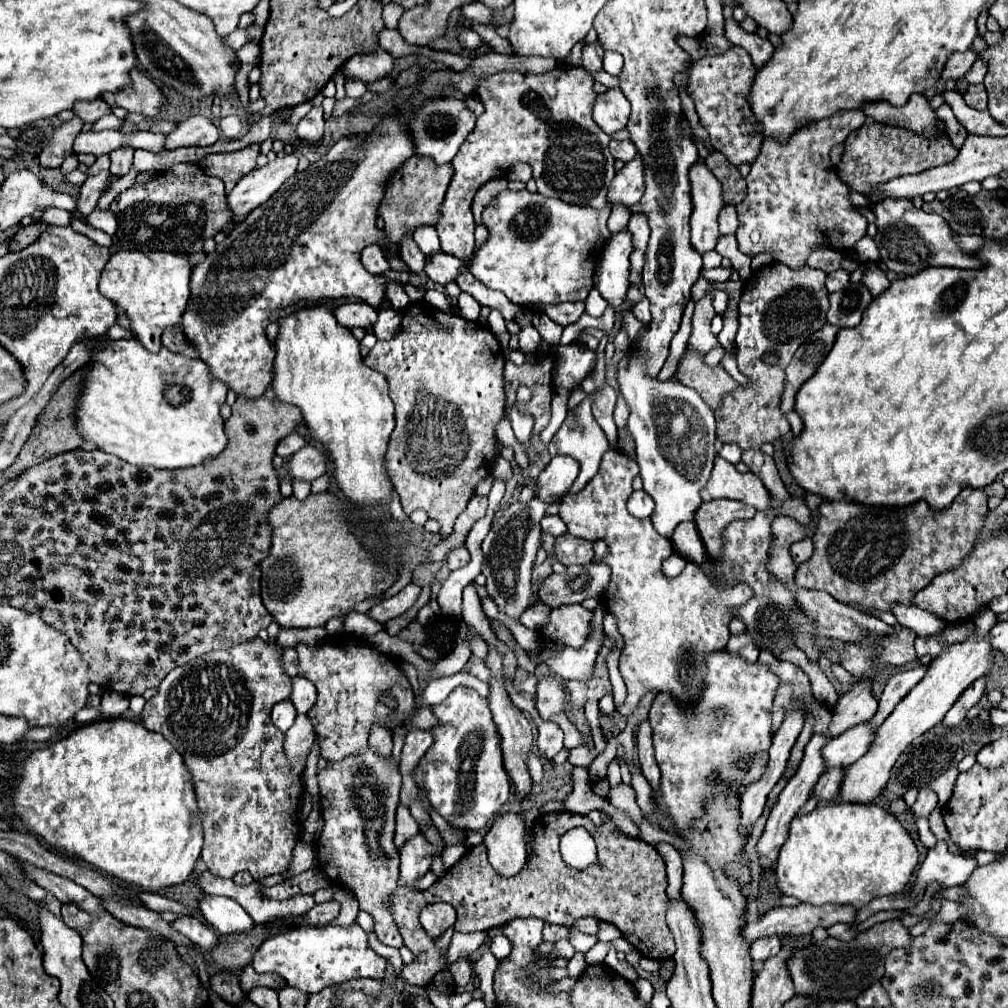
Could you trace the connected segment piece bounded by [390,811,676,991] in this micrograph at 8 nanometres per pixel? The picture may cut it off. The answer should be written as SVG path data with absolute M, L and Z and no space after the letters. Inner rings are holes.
M562 811L560 815L540 815L532 825L532 833L532 855L528 857L524 869L514 877L498 875L488 861L487 848L478 845L468 849L466 855L430 889L412 891L402 885L396 887L390 899L390 911L400 929L404 945L416 955L416 961L406 965L400 971L400 977L396 977L396 991L402 991L406 985L426 987L438 971L448 967L446 955L436 949L436 941L428 939L418 921L420 911L428 903L438 901L450 903L456 909L458 917L454 929L460 933L488 931L490 927L502 927L516 917L536 917L564 927L570 927L580 917L596 917L600 921L614 923L622 935L638 951L642 951L640 955L644 957L666 961L674 955L674 937L666 925L666 865L652 845L620 833L612 819L604 821L604 825L596 829L586 815L568 811ZM574 827L586 827L598 847L598 863L582 871L566 865L558 851L560 837Z

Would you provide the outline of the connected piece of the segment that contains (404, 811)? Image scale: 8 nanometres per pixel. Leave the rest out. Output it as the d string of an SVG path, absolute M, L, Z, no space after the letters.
M398 805L396 809L396 835L394 835L394 843L396 847L402 847L402 843L406 839L410 839L412 835L416 835L420 829L418 829L418 823L416 819L410 815L410 809L406 805Z

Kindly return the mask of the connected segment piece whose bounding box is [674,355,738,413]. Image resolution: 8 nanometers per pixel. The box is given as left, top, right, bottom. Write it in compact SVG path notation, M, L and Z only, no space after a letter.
M684 355L674 377L682 385L696 389L714 413L718 413L722 397L738 387L738 383L728 375L728 371L720 363L714 367L706 365L704 355Z

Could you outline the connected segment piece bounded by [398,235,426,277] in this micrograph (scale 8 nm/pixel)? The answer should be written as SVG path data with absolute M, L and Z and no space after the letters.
M406 235L406 239L404 239L402 243L398 243L398 245L400 245L400 257L402 257L402 261L404 261L416 275L426 277L426 273L424 273L424 255L422 255L420 247L414 243L412 235Z

